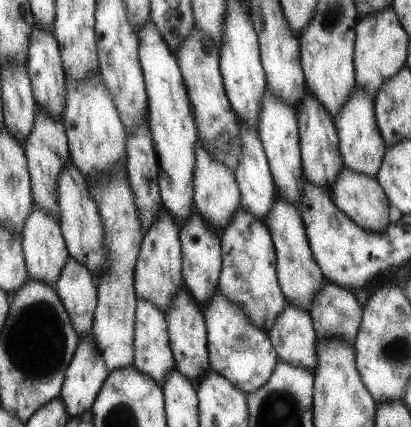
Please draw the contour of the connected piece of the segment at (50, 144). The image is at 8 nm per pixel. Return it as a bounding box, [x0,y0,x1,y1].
[21,107,69,220]

